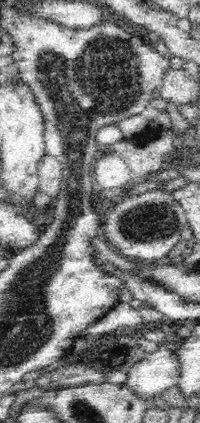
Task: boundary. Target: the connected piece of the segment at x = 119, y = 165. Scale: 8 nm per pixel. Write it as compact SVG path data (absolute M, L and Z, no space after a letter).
M117 154L99 155L93 174L95 193L105 189L123 188L131 179L131 172L125 161Z

